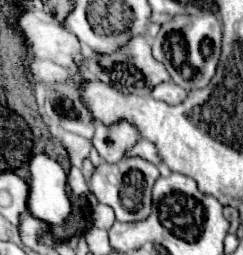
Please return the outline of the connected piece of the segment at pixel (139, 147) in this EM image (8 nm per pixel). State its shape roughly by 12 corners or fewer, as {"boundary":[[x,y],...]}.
{"boundary":[[140,138],[124,156],[160,164],[154,144]]}

